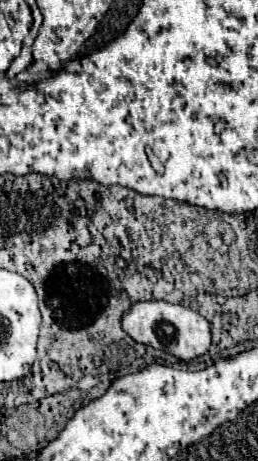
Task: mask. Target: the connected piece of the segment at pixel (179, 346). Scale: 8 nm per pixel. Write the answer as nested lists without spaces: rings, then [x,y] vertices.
[[[167,301],[135,303],[123,317],[123,331],[131,335],[137,343],[149,345],[153,349],[161,349],[183,361],[201,357],[203,353],[209,351],[209,345],[211,345],[209,321],[189,307],[167,303]]]

